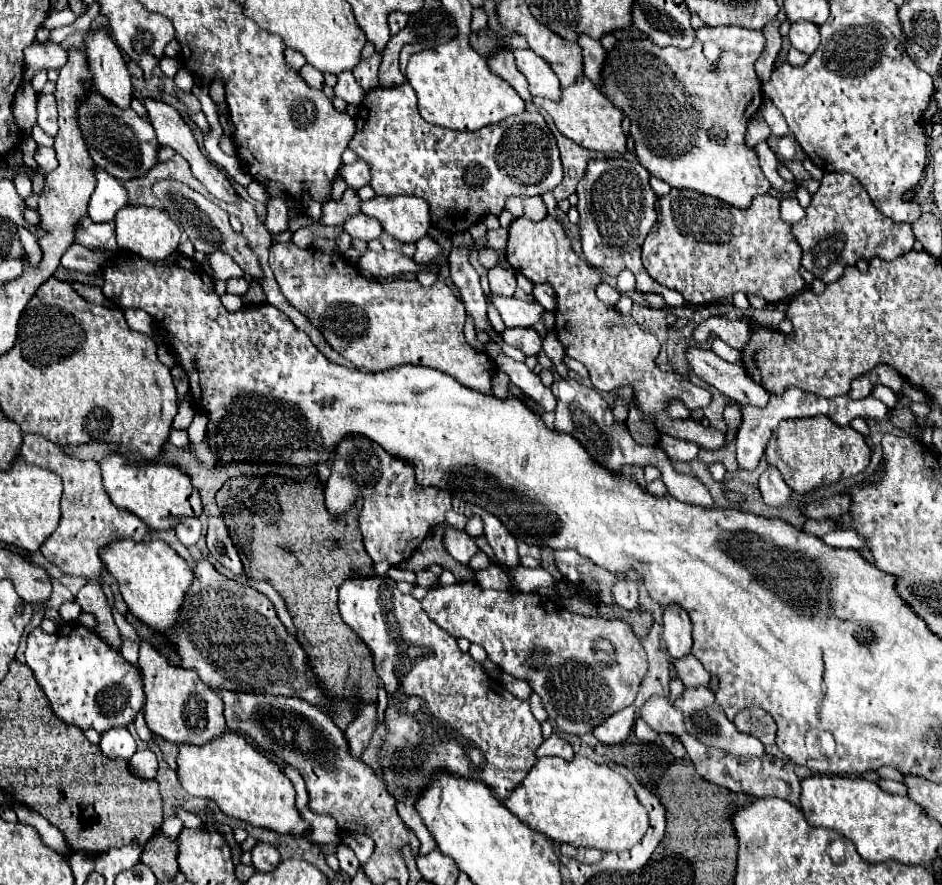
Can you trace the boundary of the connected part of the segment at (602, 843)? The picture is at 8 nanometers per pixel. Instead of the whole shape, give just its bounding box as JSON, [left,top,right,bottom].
[501,755,649,853]

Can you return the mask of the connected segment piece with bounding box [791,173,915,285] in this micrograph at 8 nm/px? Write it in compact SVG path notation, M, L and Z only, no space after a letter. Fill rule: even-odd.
M825 173L819 191L805 209L805 219L793 223L791 231L803 249L801 265L825 285L837 281L843 275L843 267L855 265L857 259L869 261L873 257L881 257L885 261L893 261L911 251L915 243L911 225L893 223L881 215L873 207L865 187L849 173Z

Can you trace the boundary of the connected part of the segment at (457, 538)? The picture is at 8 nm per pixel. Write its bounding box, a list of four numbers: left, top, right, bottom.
[445,527,477,565]

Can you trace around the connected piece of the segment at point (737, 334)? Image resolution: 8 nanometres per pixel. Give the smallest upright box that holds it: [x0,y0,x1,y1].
[693,317,751,349]

